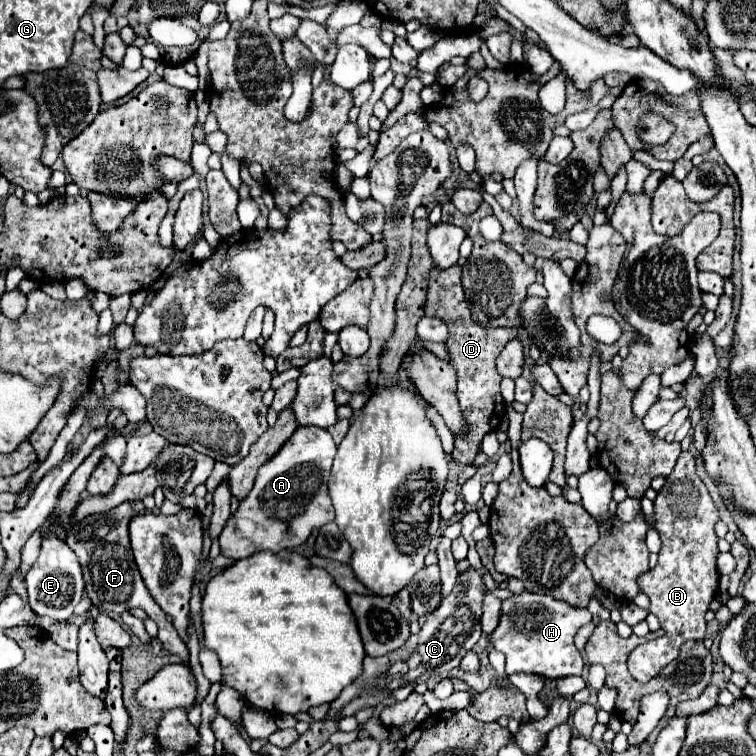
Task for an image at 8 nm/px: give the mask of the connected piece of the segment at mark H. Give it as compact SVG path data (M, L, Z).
M525 592L521 596L513 596L503 602L503 616L499 620L499 626L489 638L491 638L491 644L507 656L507 664L505 664L507 676L515 672L533 672L545 678L565 678L565 676L583 672L583 658L581 658L581 652L573 644L573 636L587 622L591 622L591 614L587 610L567 606L567 602L559 602L551 596Z

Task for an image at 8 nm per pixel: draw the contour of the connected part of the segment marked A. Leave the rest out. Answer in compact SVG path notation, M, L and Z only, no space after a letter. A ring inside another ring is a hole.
M299 426L275 458L267 460L259 468L253 490L241 500L239 510L233 514L235 518L231 518L219 538L221 554L237 562L261 550L279 552L283 548L297 548L315 528L335 520L331 498L327 498L327 478L335 452L337 446L325 428ZM243 520L253 522L253 534L247 536L247 530L237 528L237 522Z

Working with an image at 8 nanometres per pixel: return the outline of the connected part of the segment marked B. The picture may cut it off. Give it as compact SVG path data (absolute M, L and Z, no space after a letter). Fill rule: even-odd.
M687 450L679 456L673 474L667 478L655 500L655 530L663 540L659 562L653 570L647 570L637 578L641 592L651 600L649 610L659 618L661 628L665 630L663 638L645 642L631 652L629 672L639 682L649 682L669 662L673 662L679 656L683 642L705 638L705 612L709 610L709 602L715 598L719 586L717 520L719 510L695 472L695 456Z

